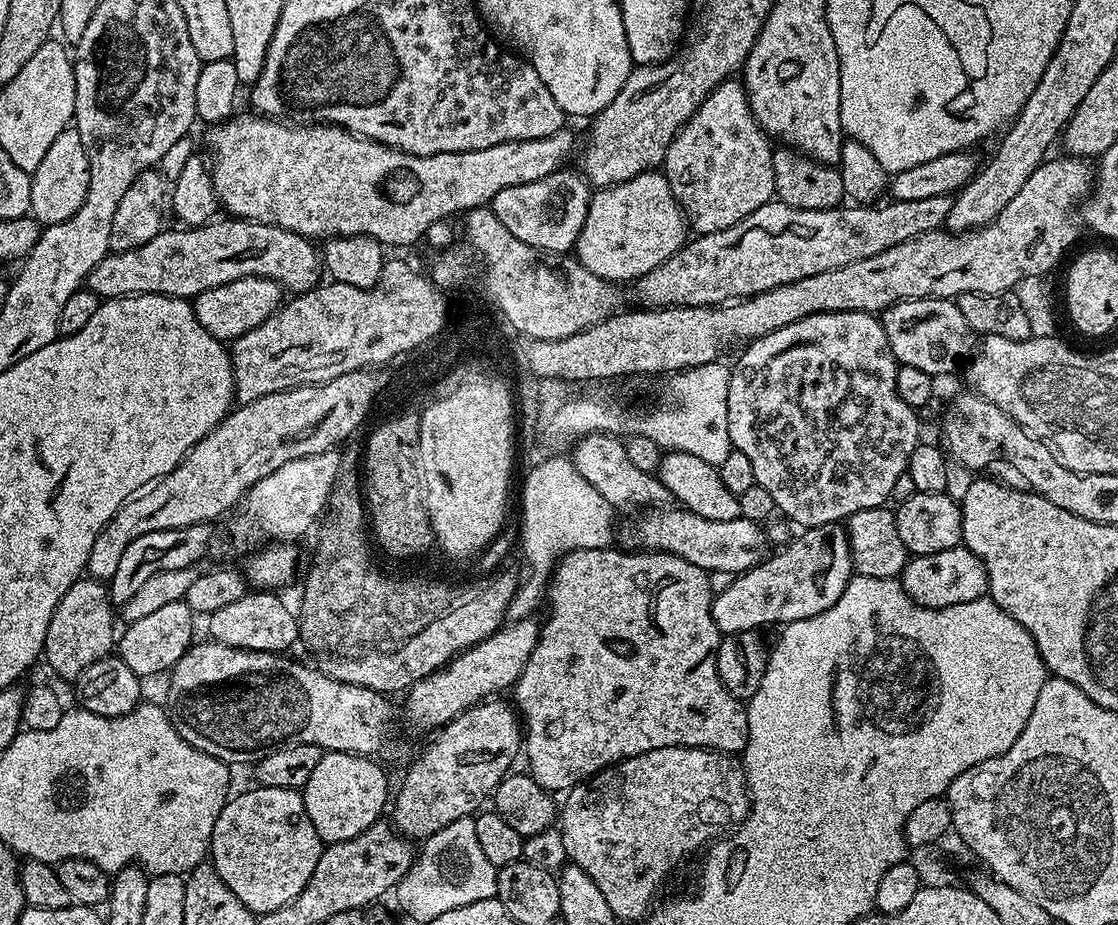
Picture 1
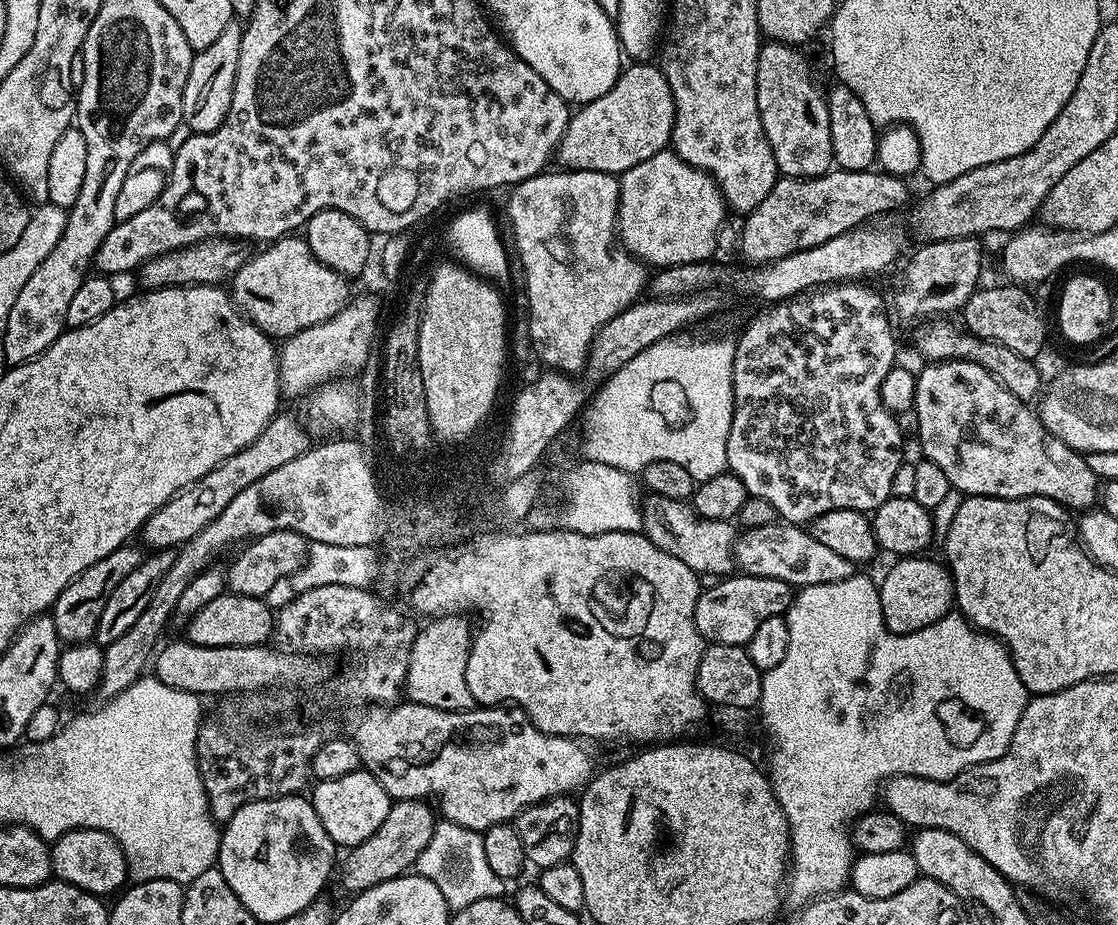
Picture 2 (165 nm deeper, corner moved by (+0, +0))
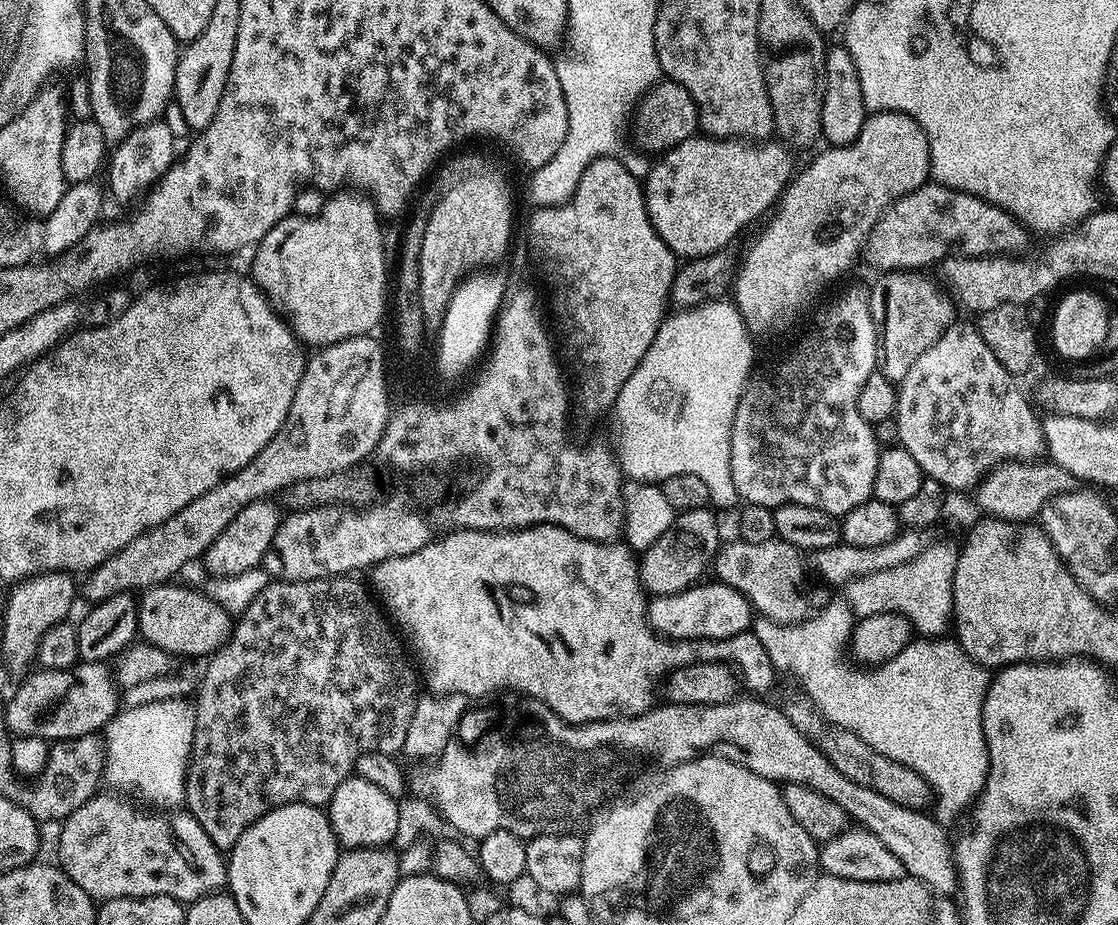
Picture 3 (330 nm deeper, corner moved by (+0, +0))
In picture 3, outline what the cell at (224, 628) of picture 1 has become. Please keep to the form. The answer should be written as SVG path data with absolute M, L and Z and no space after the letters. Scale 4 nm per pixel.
M169 582L144 588L139 593L136 626L143 643L158 646L158 650L166 650L173 658L208 658L232 637L234 620L224 607L212 600L207 591L195 592L192 588L183 588L180 582Z

